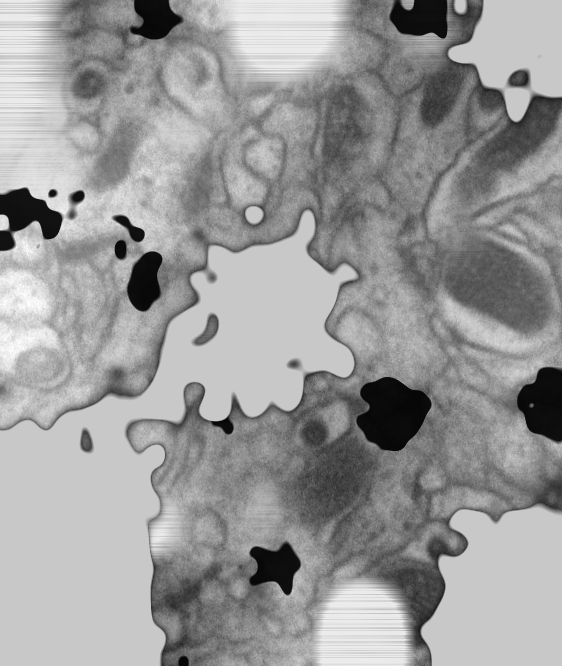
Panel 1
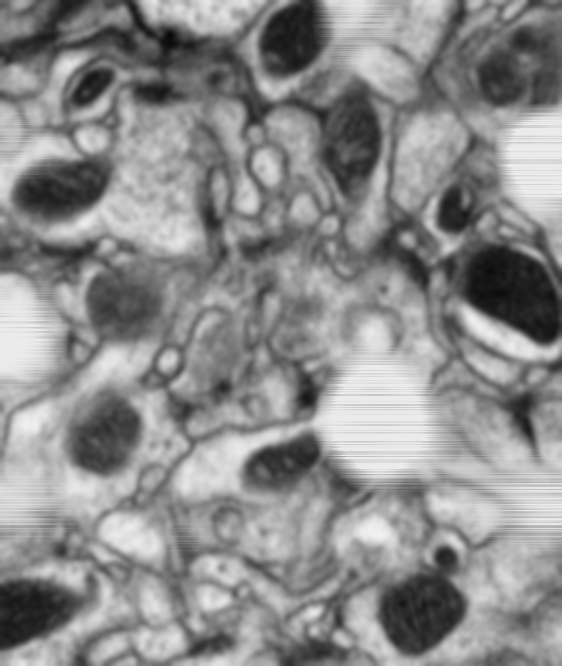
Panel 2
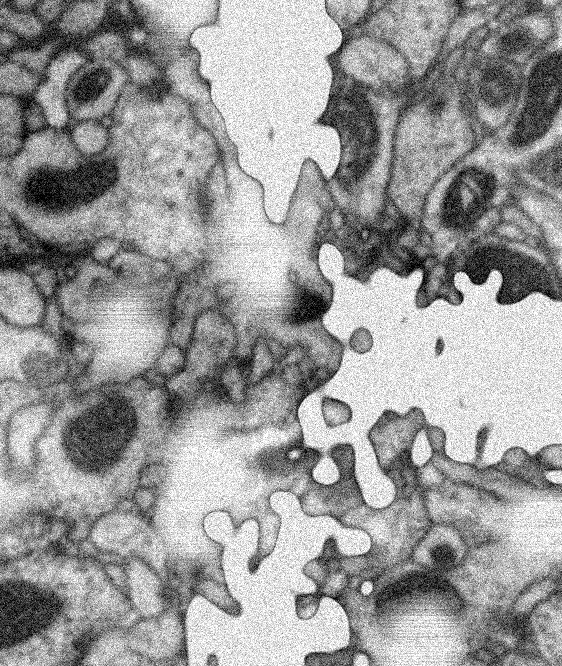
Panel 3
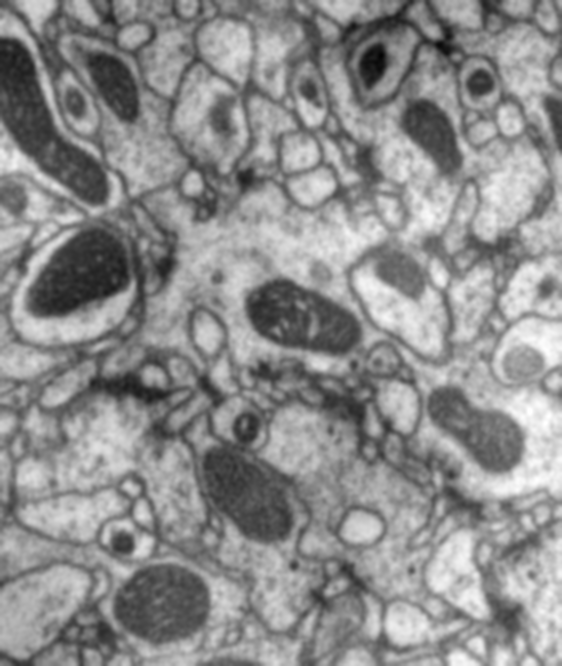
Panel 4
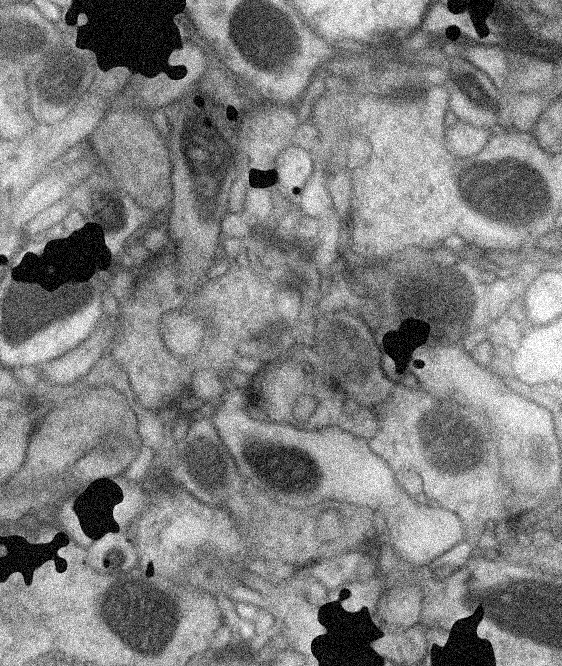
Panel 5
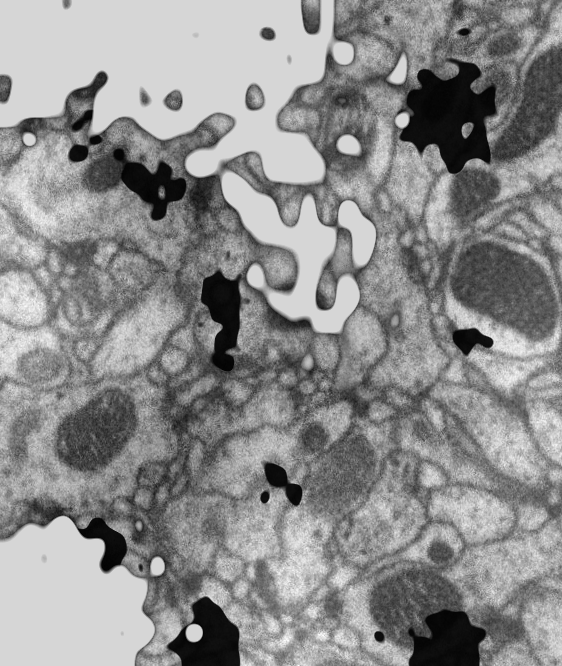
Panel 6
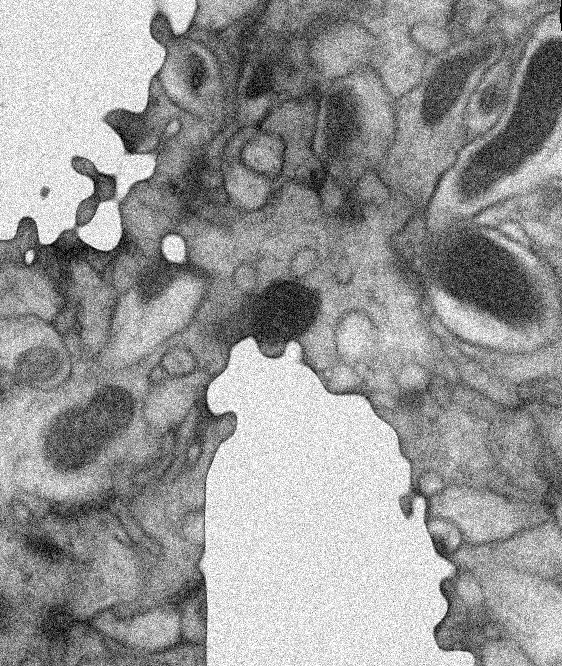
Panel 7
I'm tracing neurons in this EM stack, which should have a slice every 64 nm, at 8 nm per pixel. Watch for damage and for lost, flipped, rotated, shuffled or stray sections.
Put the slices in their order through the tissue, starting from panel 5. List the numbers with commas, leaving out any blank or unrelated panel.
5, 2, 3, 6, 1, 7, 4

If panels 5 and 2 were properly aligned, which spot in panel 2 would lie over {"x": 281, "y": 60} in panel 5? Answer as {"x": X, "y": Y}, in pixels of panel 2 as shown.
{"x": 280, "y": 60}

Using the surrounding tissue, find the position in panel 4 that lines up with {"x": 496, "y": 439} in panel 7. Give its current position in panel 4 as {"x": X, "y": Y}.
{"x": 65, "y": 439}

